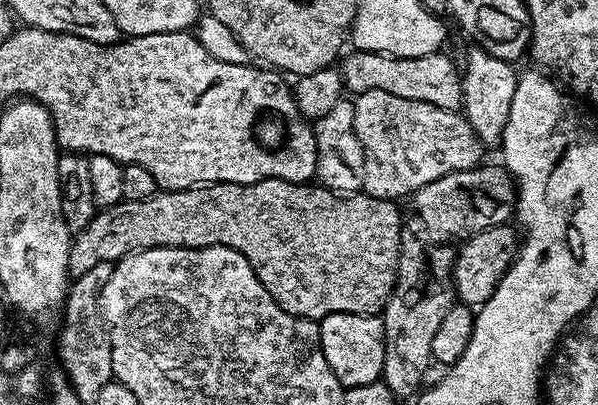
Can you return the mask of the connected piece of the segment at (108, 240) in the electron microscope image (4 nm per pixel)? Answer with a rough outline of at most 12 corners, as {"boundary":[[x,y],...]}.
{"boundary":[[215,181],[95,212],[70,276],[240,251],[285,313],[381,314],[402,213],[365,191]]}

